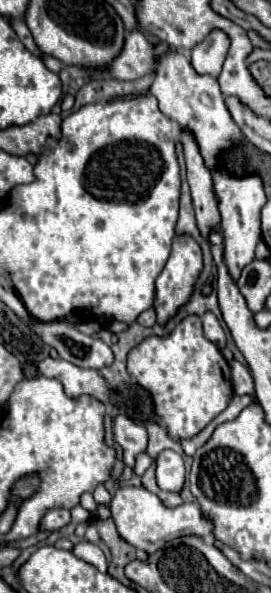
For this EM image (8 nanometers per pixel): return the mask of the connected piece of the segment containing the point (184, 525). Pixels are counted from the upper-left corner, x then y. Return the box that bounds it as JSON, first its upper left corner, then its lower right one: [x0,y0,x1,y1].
[112,486,212,552]

